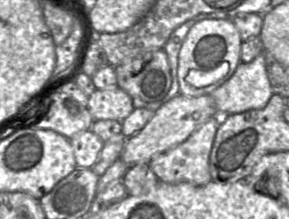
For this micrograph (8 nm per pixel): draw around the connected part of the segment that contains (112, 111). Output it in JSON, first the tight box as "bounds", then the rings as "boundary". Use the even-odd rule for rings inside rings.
{"bounds":[88,86,134,122],"boundary":[[[119,86],[96,89],[88,100],[88,110],[95,120],[122,122],[134,110],[132,97]]]}

